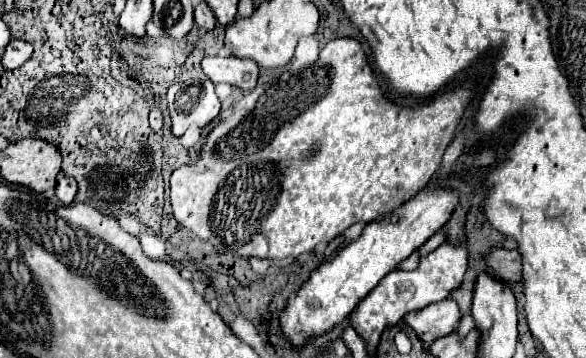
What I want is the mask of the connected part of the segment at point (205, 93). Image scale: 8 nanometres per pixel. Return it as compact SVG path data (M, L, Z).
M209 79L195 83L175 83L167 91L173 135L183 135L191 125L205 127L219 113L219 97Z

